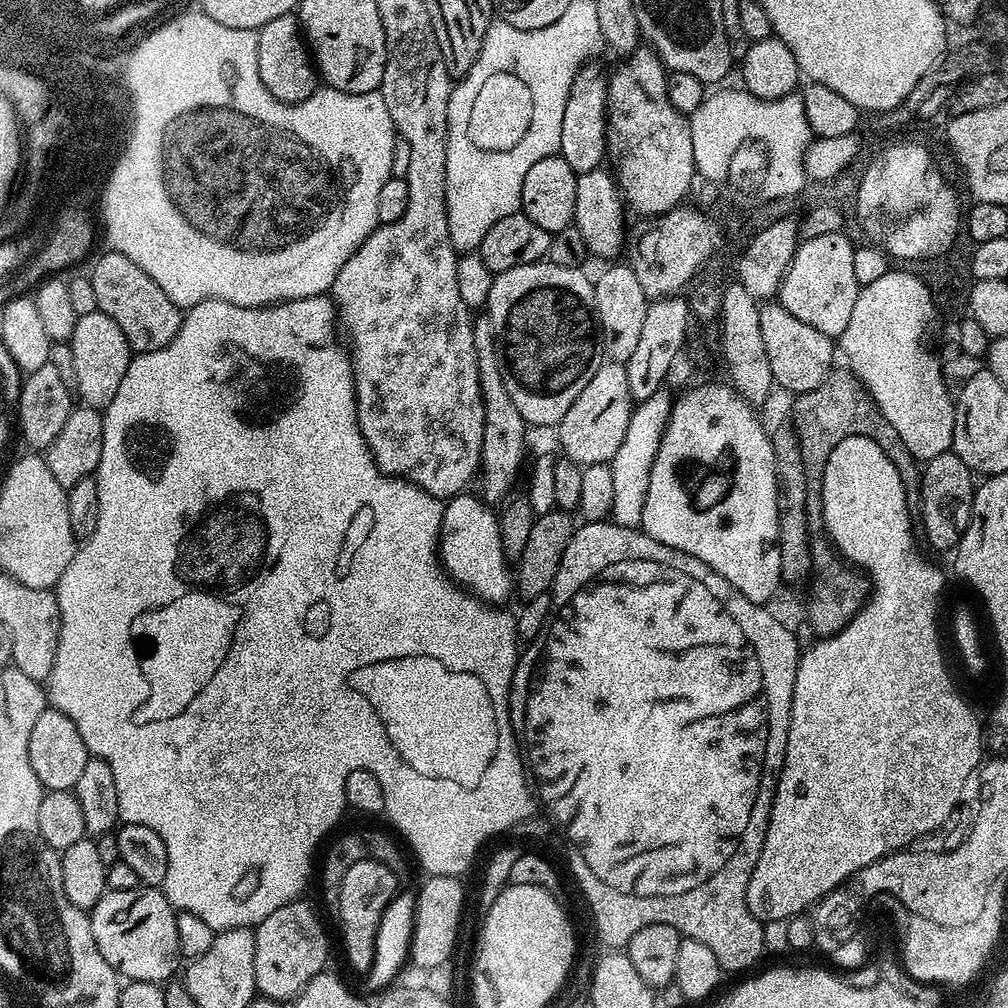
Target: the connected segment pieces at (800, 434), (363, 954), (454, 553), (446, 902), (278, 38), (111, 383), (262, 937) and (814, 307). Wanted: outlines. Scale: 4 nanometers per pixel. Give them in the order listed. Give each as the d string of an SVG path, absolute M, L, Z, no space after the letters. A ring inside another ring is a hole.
M833 370L814 390L799 393L795 397L796 405L792 408L791 423L794 425L797 440L800 443L802 462L805 474L809 478L820 478L824 475L824 456L834 450L844 428L871 429L883 416L882 410L874 402L864 383L850 370Z
M369 858L362 862L354 862L354 866L350 866L350 870L346 873L346 878L342 878L338 902L335 905L340 911L340 936L344 939L344 956L348 959L349 966L360 974L367 974L372 969L376 939L378 938L378 926L382 922L382 914L386 910L386 906L396 897L398 891L398 885L396 884L398 884L398 878L394 873L380 862Z
M468 495L451 497L445 503L438 549L440 563L444 565L445 572L473 596L500 606L514 592L514 572L503 550L500 522L497 513L492 513L488 509L491 507L479 495Z
M428 876L416 892L416 920L412 923L410 960L420 969L440 970L452 956L460 936L460 915L464 912L464 880L455 876Z
M295 15L270 18L256 32L258 42L258 70L262 82L283 104L300 104L314 95L318 87L318 69L302 35Z
M98 310L77 319L70 345L74 354L75 373L78 374L76 396L79 403L97 410L108 408L110 402L114 402L114 394L118 394L118 386L126 375L126 366L130 366L134 355L132 347L126 342L126 334L122 334L114 318Z
M297 898L292 903L282 906L278 910L274 910L274 914L270 914L270 918L266 918L262 923L255 925L256 941L254 942L254 978L256 979L256 990L261 997L269 1000L278 1000L281 1002L291 1002L310 982L310 978L314 978L319 972L325 971L328 960L328 936L324 933L324 928L320 925L320 920L316 917L316 912L308 904L303 904L303 899Z
M835 232L822 234L822 238L804 240L790 262L788 273L784 275L784 281L778 293L778 303L786 310L790 310L794 318L802 318L806 326L814 326L814 330L833 338L839 338L846 330L846 325L850 323L850 314L854 310L854 302L862 287L858 278L854 278L856 248L846 237L844 232Z

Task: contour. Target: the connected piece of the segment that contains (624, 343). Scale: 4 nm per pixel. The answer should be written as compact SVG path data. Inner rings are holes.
M616 262L605 268L608 269L600 277L597 275L594 280L598 340L602 345L603 355L609 361L625 365L631 354L637 349L650 298L642 290L638 277L627 263Z

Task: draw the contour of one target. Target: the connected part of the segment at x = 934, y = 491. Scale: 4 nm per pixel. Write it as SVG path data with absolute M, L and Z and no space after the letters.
M949 450L930 458L923 465L920 474L920 503L918 505L918 520L924 523L924 536L932 548L940 552L951 553L964 531L972 520L972 498L974 495L974 473L972 469L958 458L955 452Z

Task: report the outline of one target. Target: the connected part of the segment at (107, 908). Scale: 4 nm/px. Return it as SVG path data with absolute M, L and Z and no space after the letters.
M156 886L105 891L102 899L90 910L94 942L98 942L98 950L102 950L102 958L106 958L106 962L110 962L110 966L117 969L125 981L145 980L151 984L171 981L175 977L172 975L175 974L176 967L178 972L182 964L182 955L178 946L176 913L176 909L172 907L167 896Z

